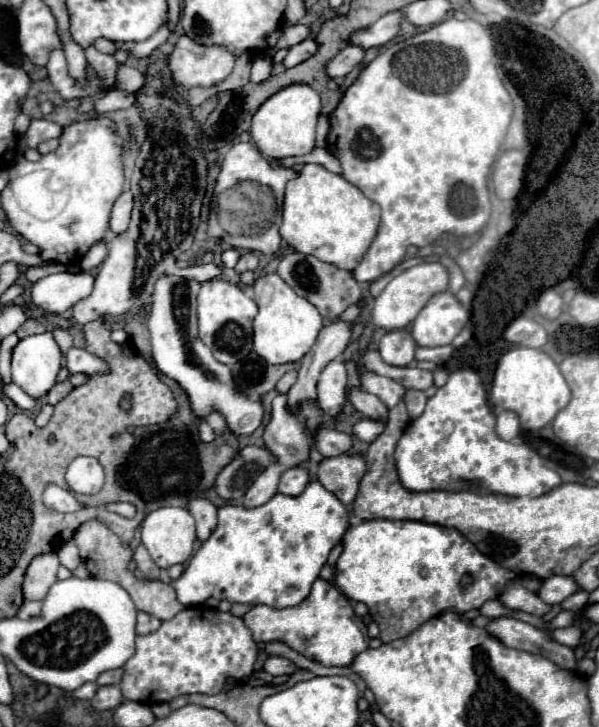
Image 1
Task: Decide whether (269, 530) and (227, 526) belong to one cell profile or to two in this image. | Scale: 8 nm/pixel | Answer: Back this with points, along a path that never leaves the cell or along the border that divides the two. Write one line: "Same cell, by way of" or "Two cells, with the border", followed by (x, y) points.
Same cell, by way of (247, 538)

